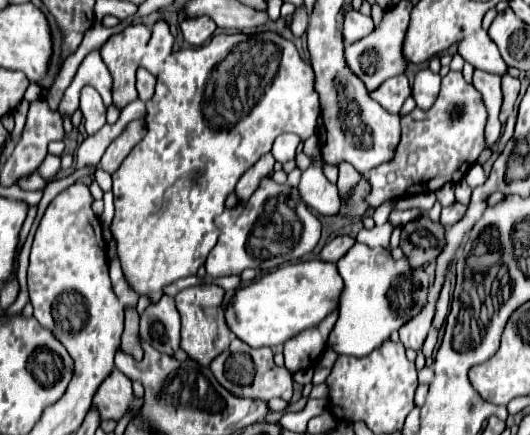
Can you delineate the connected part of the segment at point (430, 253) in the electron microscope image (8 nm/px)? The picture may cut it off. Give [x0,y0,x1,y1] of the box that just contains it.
[401,213,445,265]

